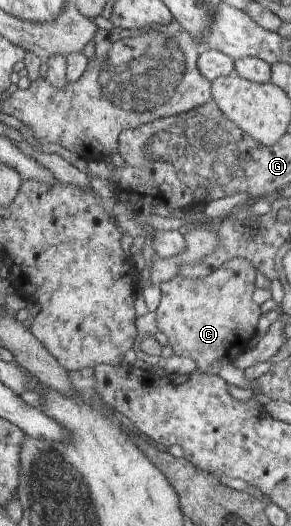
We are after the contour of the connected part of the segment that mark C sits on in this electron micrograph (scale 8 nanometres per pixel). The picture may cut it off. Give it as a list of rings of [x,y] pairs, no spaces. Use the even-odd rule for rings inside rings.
[[[235,256],[211,274],[196,277],[177,275],[161,284],[161,302],[155,313],[160,331],[166,335],[172,350],[178,355],[192,357],[197,363],[197,371],[200,372],[215,373],[236,361],[249,348],[249,338],[253,336],[251,332],[255,332],[257,320],[263,314],[254,297],[258,288],[258,273],[257,267],[249,259]],[[245,286],[251,286],[251,298],[247,298]]]

